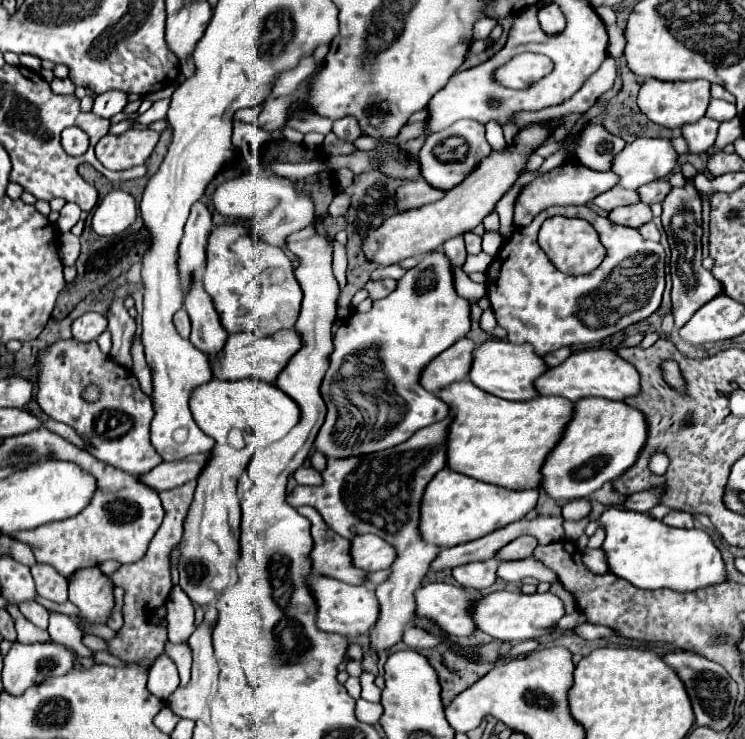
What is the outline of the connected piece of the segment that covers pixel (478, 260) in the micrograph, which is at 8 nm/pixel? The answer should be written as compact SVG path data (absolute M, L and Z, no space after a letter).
M480 252L480 254L476 254L476 256L468 256L466 262L464 262L464 266L462 266L462 270L464 270L466 274L478 272L478 270L488 270L490 262L492 262L492 256Z

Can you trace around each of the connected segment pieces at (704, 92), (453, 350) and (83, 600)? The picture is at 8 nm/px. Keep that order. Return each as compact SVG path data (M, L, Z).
M648 78L638 94L640 112L646 114L654 124L666 128L680 128L688 122L696 122L704 116L710 102L710 82L706 80L686 80L686 82L662 82Z
M470 338L458 340L454 346L438 354L422 372L420 372L420 386L428 392L440 392L450 382L464 380L470 370L474 342Z
M98 568L80 570L76 574L76 580L70 584L68 592L70 592L70 602L80 608L82 618L86 618L88 622L106 622L106 618L114 606L114 596L112 596L110 580Z

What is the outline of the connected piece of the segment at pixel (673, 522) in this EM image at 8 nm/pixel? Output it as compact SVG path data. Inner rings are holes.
M672 510L670 514L666 514L662 518L662 522L666 526L674 526L674 528L694 528L694 520L692 520L692 514L688 512L680 512L680 510Z

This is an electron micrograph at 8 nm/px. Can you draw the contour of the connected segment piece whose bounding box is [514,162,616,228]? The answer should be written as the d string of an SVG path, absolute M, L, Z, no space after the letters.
M564 162L558 168L536 176L528 186L524 186L520 190L520 194L516 198L516 204L514 204L514 226L516 228L528 226L534 220L536 214L540 214L542 210L546 210L548 206L554 206L554 204L562 204L562 206L588 204L596 196L600 196L602 192L610 190L612 186L616 186L616 174L588 170L580 162Z

